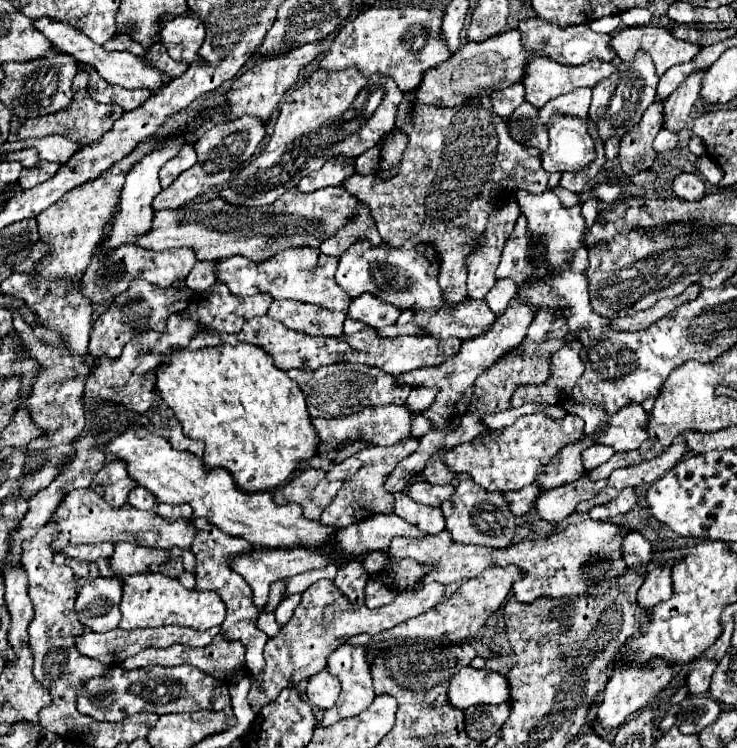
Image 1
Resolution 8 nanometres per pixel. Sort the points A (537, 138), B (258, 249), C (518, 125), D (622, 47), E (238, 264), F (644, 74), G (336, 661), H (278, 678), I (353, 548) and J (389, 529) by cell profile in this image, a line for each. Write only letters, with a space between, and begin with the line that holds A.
A C
B
D
E
F
G
H
I J

